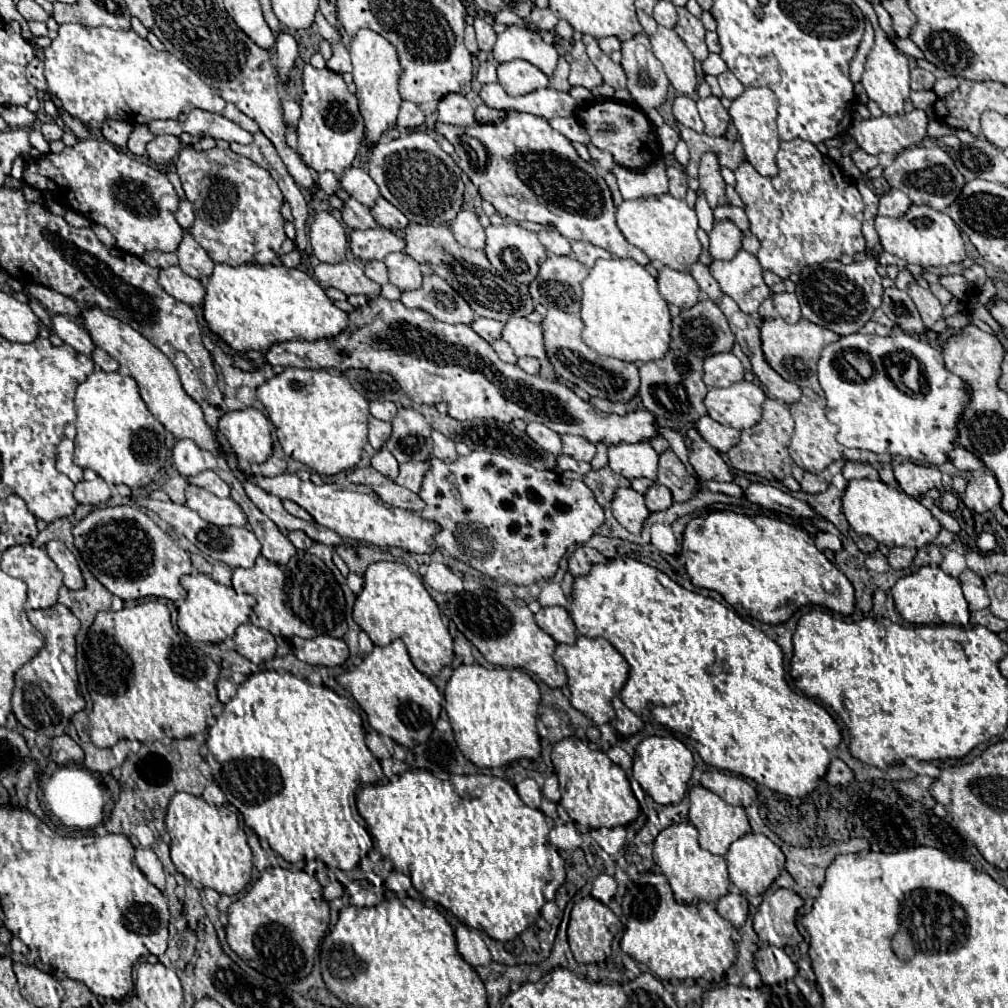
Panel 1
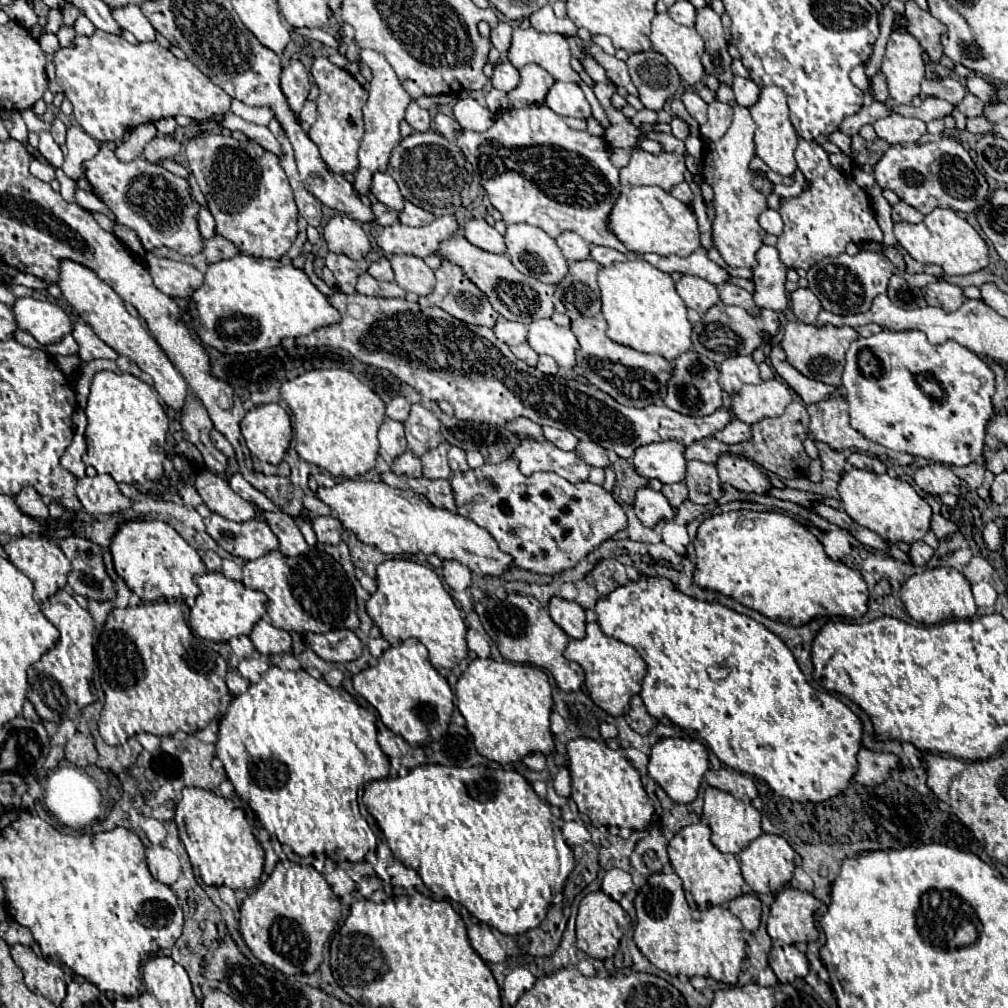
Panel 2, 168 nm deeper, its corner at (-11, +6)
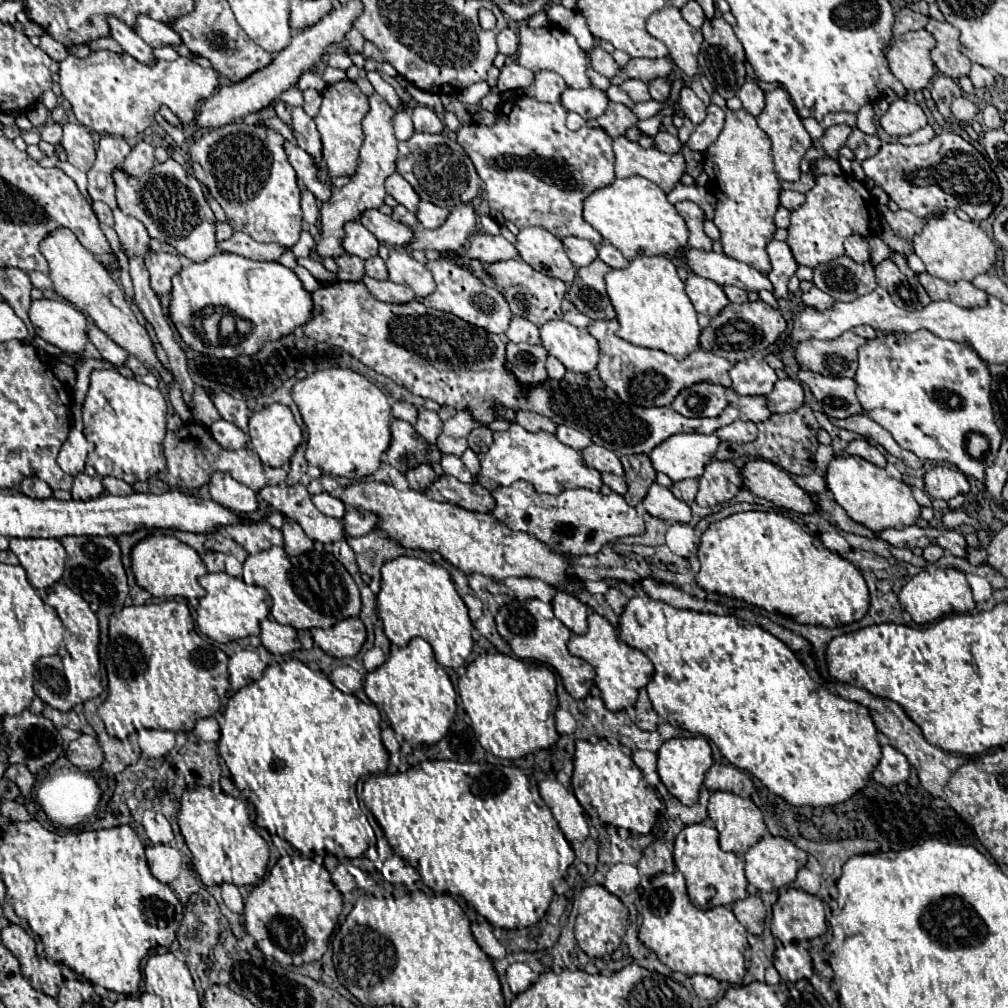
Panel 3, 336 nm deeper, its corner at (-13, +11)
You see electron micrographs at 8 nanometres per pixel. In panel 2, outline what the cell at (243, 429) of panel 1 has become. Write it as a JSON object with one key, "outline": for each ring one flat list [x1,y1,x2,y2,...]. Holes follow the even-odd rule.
{"outline":[[266,403,250,409,242,423,242,435,254,457,278,465,292,439,288,413,278,403]]}

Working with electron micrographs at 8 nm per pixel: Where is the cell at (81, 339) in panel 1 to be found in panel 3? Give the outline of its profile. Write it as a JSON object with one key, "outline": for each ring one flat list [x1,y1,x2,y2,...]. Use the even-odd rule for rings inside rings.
{"outline":[[90,326,90,330,88,330,88,338,90,338,90,342,100,350,100,354,102,354,108,362,112,362,114,366,122,366,122,364,126,362,128,352,126,352,124,348,120,348,114,340,110,340,100,328]]}

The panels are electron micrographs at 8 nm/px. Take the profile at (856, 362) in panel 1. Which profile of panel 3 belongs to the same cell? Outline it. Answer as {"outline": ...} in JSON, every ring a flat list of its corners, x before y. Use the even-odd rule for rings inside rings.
{"outline":[[918,330,912,334,896,332,886,334,882,338,868,340,858,352,858,370,854,380,858,382,856,396,864,408,864,414,876,420,882,428,886,428,894,440,914,452,922,460,936,460,936,462,950,462,966,476,976,480,984,478,986,466,990,466,998,454,1002,434,994,424,992,404,990,404,990,372,984,362,972,352,966,344,942,340,932,336,928,330],[976,432,988,440,988,452,976,460,968,454,966,442,968,434]]}

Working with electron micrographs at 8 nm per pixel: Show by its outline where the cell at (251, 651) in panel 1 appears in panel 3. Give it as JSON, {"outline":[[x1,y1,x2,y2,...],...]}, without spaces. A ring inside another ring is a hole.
{"outline":[[266,618,262,624,262,634,260,640,264,644,264,648,272,654,288,654,294,650,300,650,302,644,298,640,298,634,292,626,282,626,272,618]]}

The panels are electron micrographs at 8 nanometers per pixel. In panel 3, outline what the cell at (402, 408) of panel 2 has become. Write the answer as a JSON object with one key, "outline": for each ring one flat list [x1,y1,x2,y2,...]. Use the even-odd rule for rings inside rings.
{"outline":[[400,400,400,402,394,402,394,404,392,404,392,416,398,418,398,420,406,420,406,422,410,422,410,424,416,424,418,410,416,410,412,404]]}

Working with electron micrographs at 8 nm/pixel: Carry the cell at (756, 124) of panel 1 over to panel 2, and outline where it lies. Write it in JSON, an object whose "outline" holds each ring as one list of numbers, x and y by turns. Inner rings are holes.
{"outline":[[762,87,758,101,750,107,750,115,756,123,756,155,776,173,780,175,794,175,796,161,794,161,794,149,798,145,798,135,788,119,788,105,786,105,786,93,780,87]]}

